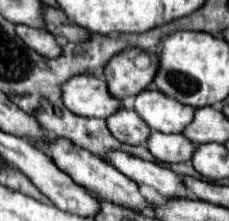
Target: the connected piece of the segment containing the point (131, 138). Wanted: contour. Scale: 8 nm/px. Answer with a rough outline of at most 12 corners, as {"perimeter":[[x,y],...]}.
{"perimeter":[[133,112],[107,118],[109,132],[123,144],[145,144],[151,128]]}

